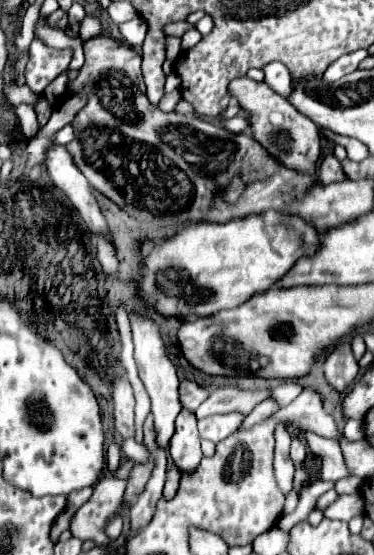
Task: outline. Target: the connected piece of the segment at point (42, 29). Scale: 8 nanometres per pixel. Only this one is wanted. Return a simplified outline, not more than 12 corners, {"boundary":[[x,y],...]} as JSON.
{"boundary":[[37,20],[35,36],[51,48],[73,48],[71,70],[83,64],[83,40]]}

